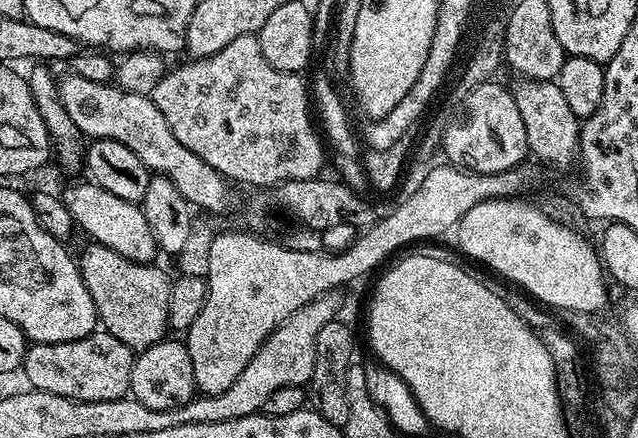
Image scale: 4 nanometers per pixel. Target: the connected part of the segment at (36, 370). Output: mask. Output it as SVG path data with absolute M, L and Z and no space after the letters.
M96 330L73 342L32 343L24 354L21 375L36 392L52 392L81 402L122 400L130 393L136 349L125 346L113 334Z

